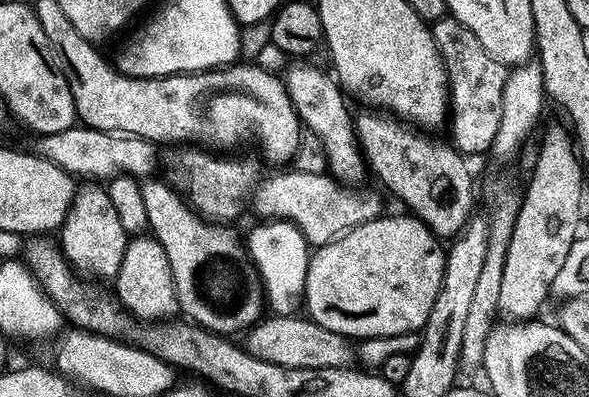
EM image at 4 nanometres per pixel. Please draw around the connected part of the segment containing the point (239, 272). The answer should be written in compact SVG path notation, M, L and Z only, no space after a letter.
M144 179L140 181L142 203L146 203L146 219L151 236L162 243L162 251L166 251L166 259L170 259L170 275L174 279L176 304L179 312L191 324L207 329L209 333L236 335L261 320L260 308L265 308L266 301L262 296L262 285L246 256L242 237L224 223L213 223L204 220L199 213L190 208L181 194L167 180Z

